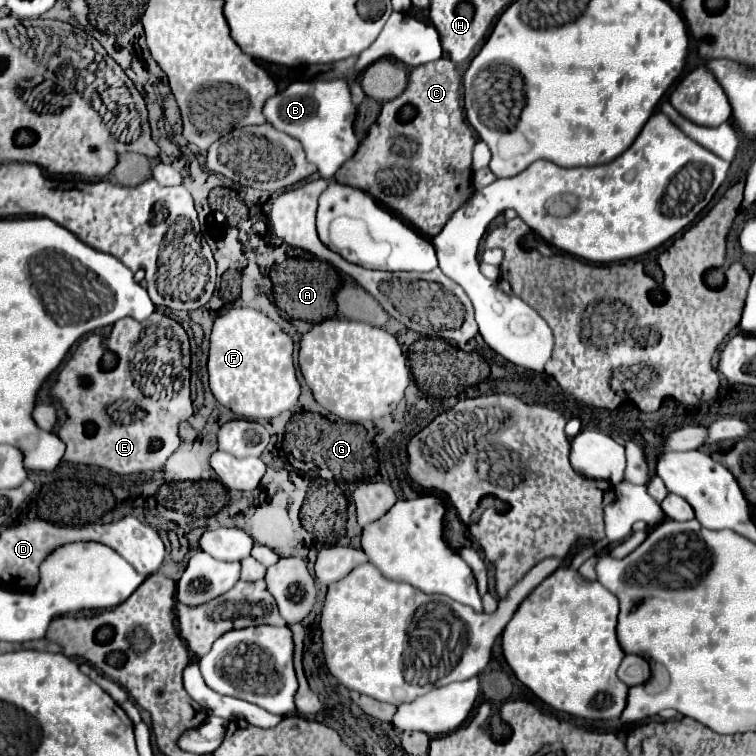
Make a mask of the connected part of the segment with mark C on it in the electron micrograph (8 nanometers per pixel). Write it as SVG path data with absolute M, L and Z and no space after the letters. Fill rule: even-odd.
M436 61L422 67L416 67L408 77L408 87L402 95L382 105L382 113L376 119L376 123L370 127L368 137L356 151L356 155L342 165L342 169L334 175L334 179L342 185L358 187L372 197L376 197L378 203L388 207L390 211L396 211L400 217L404 217L412 227L416 227L426 237L436 237L446 221L468 201L472 193L472 147L476 143L476 137L470 129L470 125L464 119L462 107L460 107L460 77L456 67L448 61ZM404 105L410 105L416 109L416 115L408 121L400 115L400 109Z

